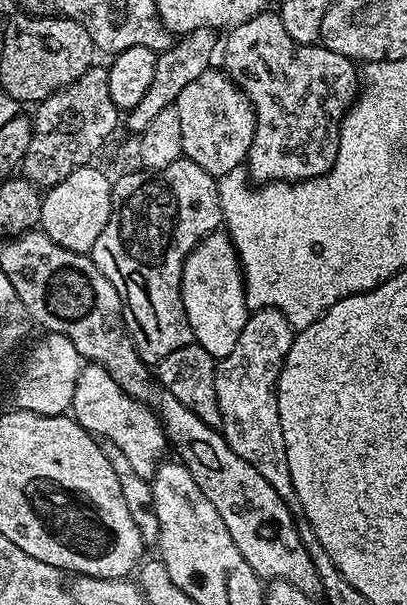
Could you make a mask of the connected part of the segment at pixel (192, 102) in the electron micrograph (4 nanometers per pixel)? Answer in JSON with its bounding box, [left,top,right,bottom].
[173,68,255,178]

